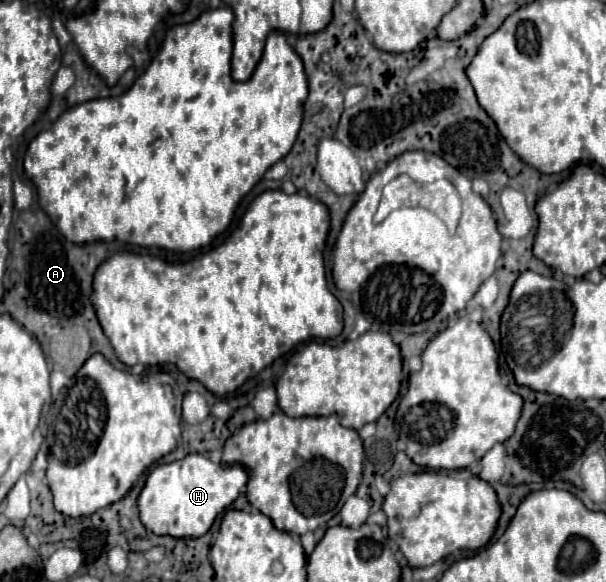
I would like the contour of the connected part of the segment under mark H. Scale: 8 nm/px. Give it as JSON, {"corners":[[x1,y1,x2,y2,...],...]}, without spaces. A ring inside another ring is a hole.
{"corners":[[187,454,183,460,161,464,151,470,139,496,141,522,157,536,201,538,209,532,215,518,221,516,243,492,249,474,243,466,221,466,203,454]]}

